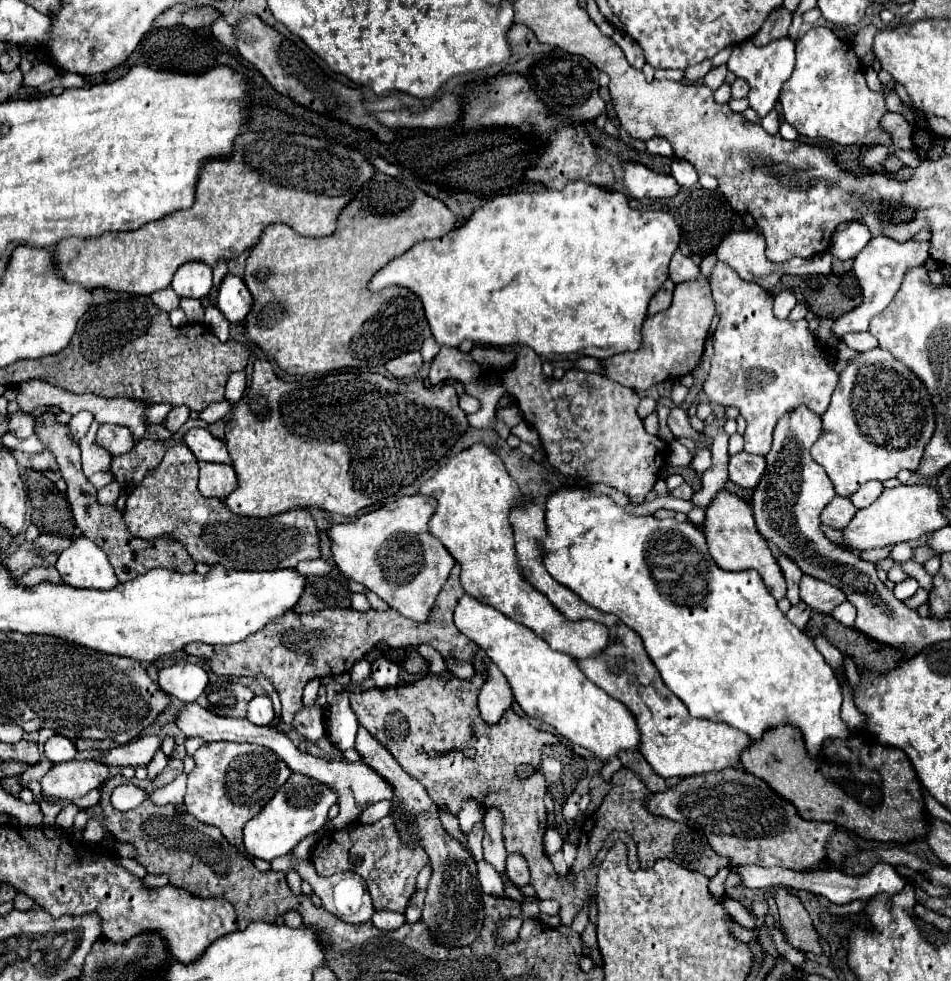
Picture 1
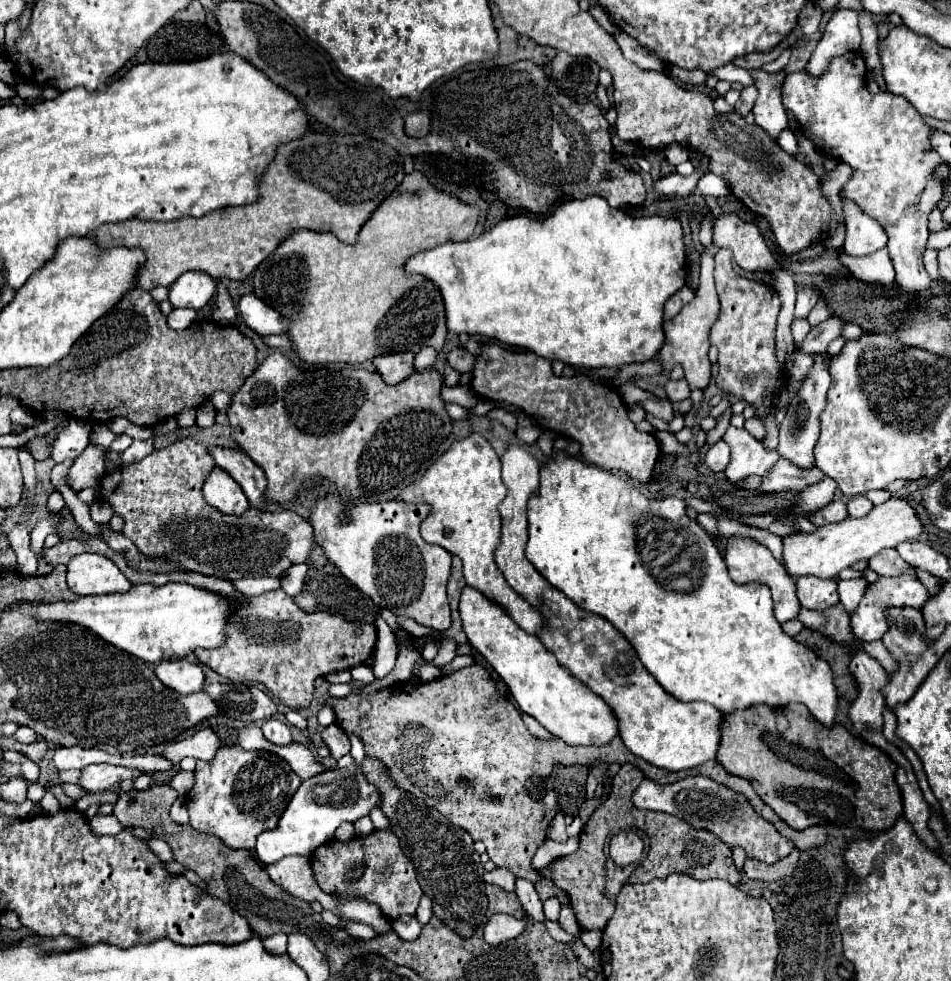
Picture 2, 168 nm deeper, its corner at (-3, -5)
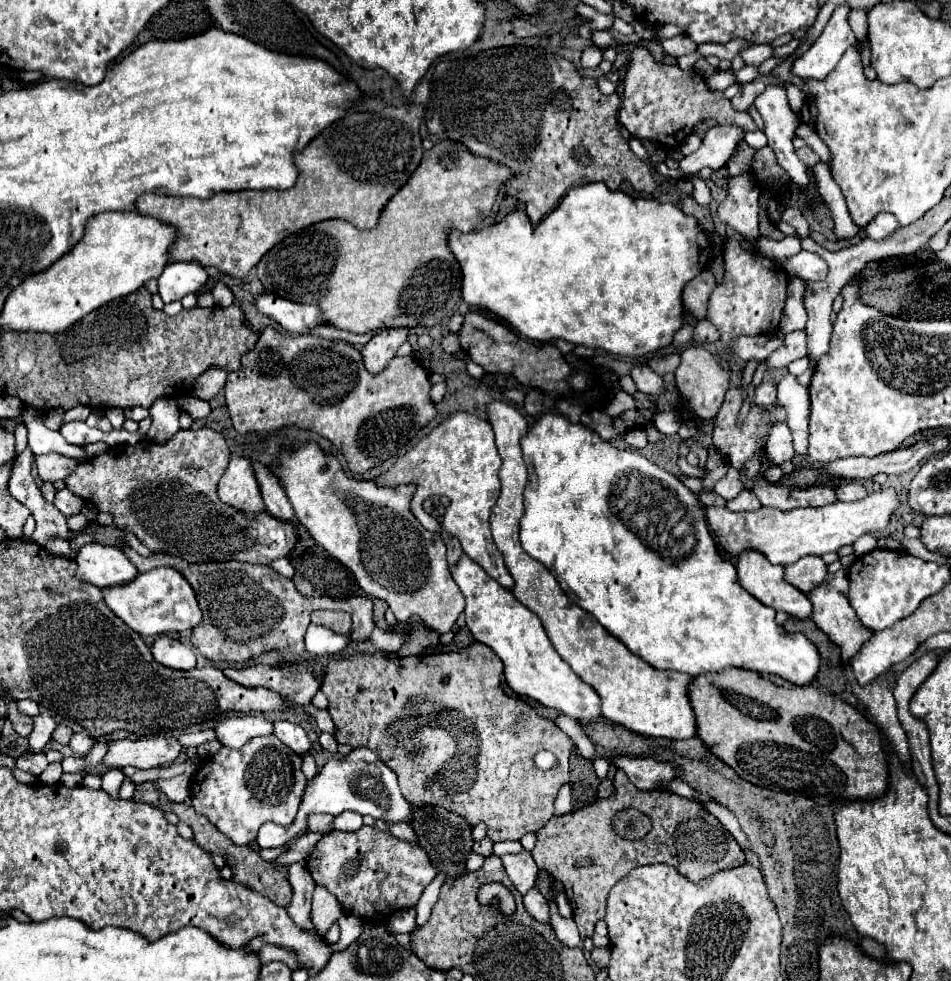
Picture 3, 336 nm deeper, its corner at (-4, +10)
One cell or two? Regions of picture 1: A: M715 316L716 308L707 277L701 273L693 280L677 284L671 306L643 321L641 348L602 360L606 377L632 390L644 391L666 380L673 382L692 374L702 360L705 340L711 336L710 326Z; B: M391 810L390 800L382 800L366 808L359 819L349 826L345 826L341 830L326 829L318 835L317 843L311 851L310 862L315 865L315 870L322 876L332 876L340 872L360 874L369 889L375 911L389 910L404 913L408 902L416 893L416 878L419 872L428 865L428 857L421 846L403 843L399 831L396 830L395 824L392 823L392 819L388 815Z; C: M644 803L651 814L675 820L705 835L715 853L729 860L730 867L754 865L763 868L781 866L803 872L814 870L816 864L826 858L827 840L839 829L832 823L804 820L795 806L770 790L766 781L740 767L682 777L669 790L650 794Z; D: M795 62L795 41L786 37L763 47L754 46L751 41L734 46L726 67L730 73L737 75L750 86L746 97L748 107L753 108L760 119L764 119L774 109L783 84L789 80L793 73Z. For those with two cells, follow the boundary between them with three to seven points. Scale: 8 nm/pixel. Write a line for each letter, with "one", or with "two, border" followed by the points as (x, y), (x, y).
A: one
B: two, border (388, 815), (372, 823), (362, 823), (357, 820)
C: one
D: one

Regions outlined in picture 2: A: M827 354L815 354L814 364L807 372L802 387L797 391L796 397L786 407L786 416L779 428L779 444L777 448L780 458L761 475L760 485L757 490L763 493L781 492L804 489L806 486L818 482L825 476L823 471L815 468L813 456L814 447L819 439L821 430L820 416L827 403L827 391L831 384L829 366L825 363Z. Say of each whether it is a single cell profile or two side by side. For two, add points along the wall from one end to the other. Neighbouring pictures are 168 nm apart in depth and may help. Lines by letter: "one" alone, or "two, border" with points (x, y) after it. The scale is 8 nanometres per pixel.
A: two, border (780, 458), (786, 458), (802, 469), (815, 468)

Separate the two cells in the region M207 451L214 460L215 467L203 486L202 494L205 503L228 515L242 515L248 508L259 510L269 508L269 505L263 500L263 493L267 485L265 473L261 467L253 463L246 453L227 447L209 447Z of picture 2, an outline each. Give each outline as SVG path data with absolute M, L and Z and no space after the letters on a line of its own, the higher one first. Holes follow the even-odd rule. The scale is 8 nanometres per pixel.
M209 447L209 455L219 469L229 473L233 479L242 487L251 508L267 510L269 505L263 500L266 490L266 476L261 467L255 465L241 450L227 447Z
M216 466L206 478L202 494L205 503L216 507L221 513L242 515L248 508L251 508L242 487L229 473Z

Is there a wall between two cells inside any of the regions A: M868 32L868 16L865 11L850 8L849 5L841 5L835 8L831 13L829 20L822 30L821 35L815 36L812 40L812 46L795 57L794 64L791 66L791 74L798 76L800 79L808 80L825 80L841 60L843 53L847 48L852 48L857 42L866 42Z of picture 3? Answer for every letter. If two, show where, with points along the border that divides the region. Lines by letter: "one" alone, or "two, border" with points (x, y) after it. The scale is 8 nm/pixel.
A: two, border (850, 8), (847, 15), (847, 23), (855, 38), (859, 41)

